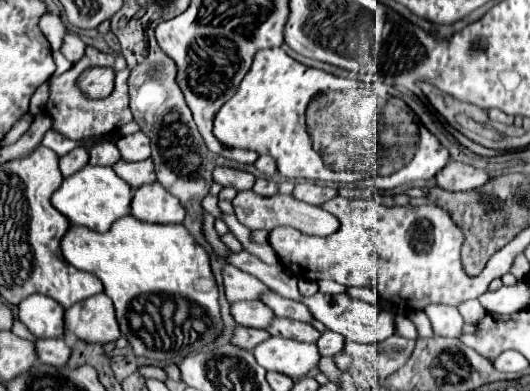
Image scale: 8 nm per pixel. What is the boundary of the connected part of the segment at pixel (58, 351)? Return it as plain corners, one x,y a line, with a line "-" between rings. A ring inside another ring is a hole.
39,338
35,342
35,352
43,364
51,366
63,366
69,360
69,348
63,338

